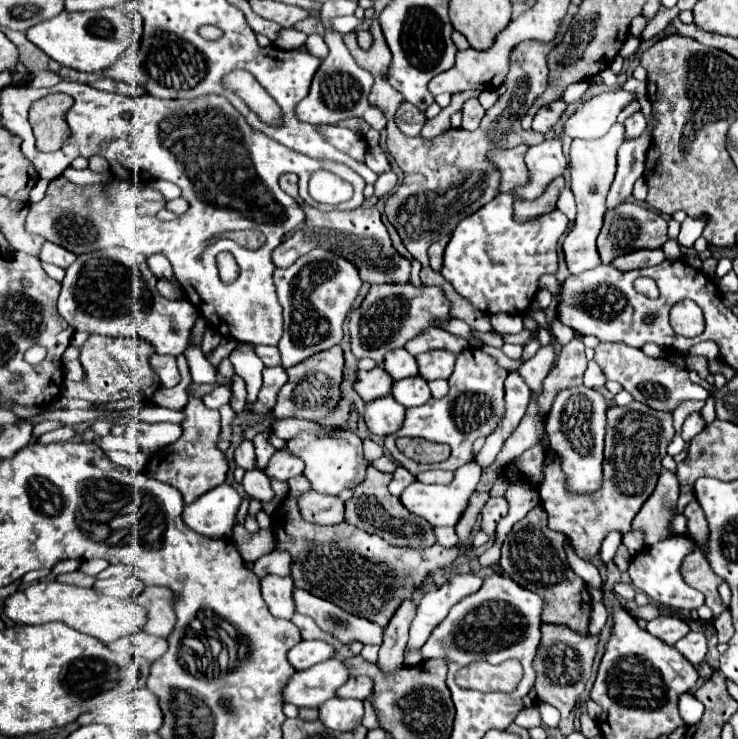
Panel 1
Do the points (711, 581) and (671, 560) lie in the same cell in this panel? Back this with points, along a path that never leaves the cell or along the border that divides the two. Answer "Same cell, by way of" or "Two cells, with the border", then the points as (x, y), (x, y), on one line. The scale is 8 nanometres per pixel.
Two cells, with the border (700, 549), (691, 552), (682, 561), (679, 572), (684, 577), (686, 584), (704, 594), (704, 597), (706, 597), (705, 604)

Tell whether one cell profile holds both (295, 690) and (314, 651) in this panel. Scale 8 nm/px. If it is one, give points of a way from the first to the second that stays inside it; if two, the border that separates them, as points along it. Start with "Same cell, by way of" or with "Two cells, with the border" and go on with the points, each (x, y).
Two cells, with the border (295, 670), (303, 671), (304, 669), (309, 669), (334, 656)

